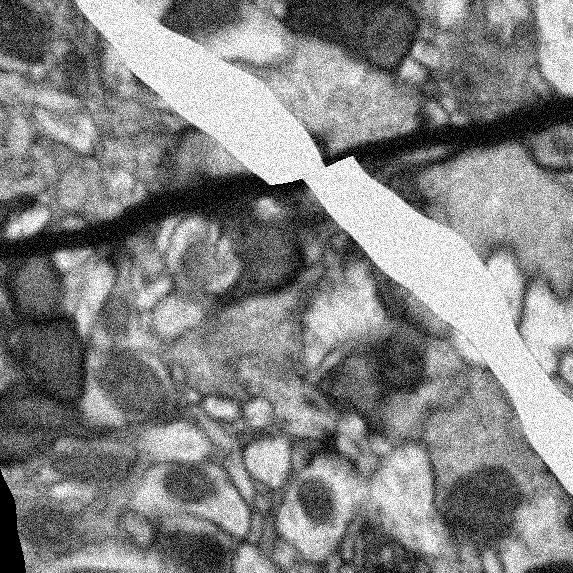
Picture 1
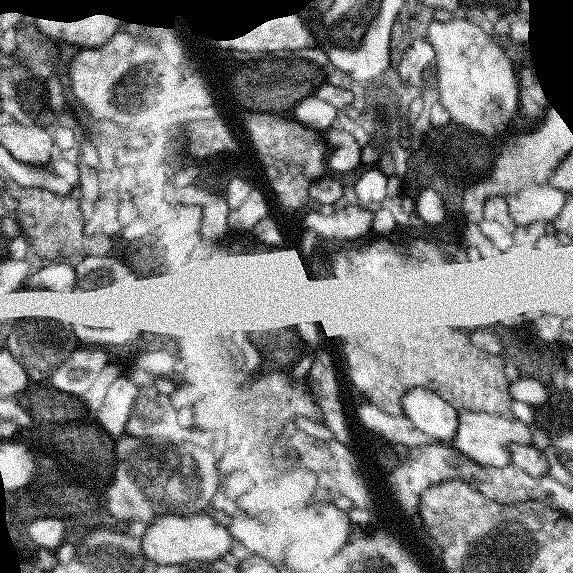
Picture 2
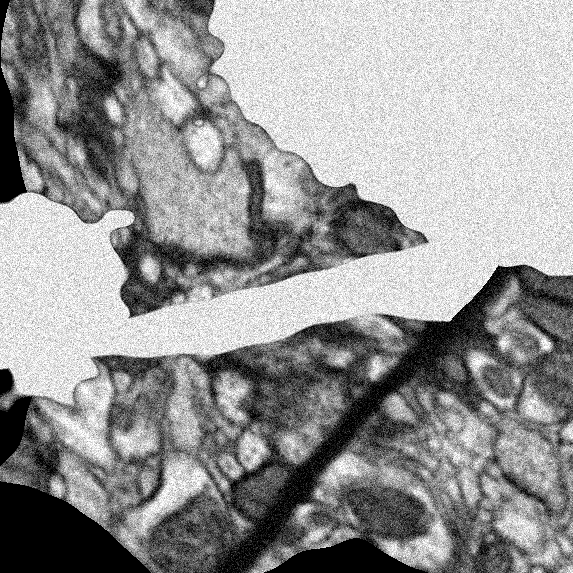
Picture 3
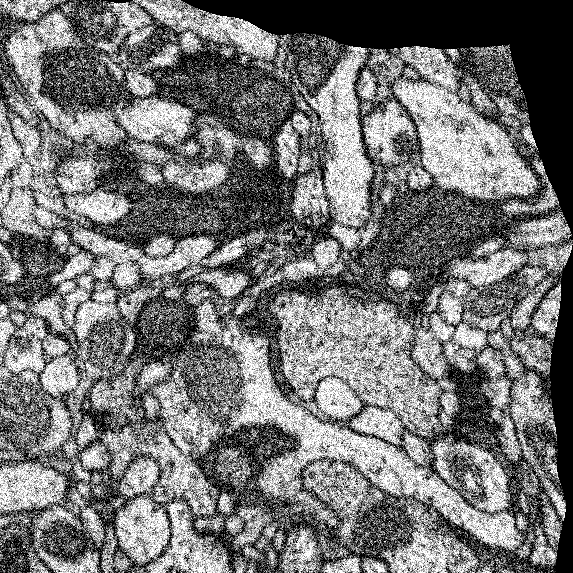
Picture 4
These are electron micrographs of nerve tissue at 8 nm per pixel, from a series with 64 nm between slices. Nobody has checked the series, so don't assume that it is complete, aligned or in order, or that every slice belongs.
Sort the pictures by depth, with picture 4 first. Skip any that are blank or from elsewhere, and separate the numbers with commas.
4, 3, 2, 1

